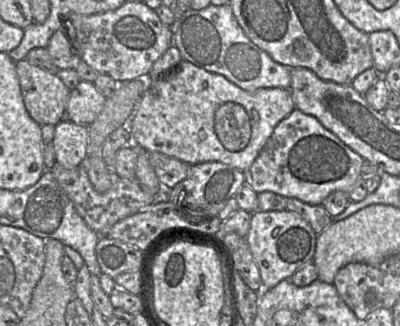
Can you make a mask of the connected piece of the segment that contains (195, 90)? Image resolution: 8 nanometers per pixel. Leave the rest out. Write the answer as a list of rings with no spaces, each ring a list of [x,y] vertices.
[[[183,60],[166,77],[151,82],[129,122],[129,130],[132,143],[147,152],[158,152],[189,165],[221,162],[245,171],[275,127],[294,109],[290,89],[248,92],[222,75]]]

